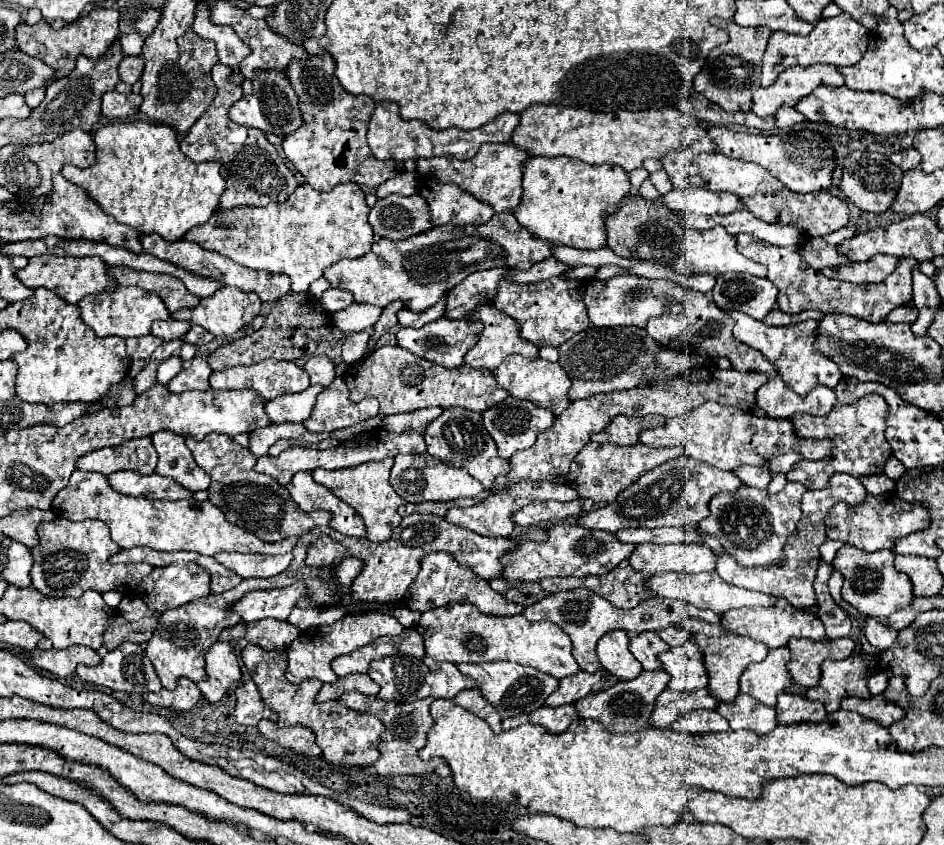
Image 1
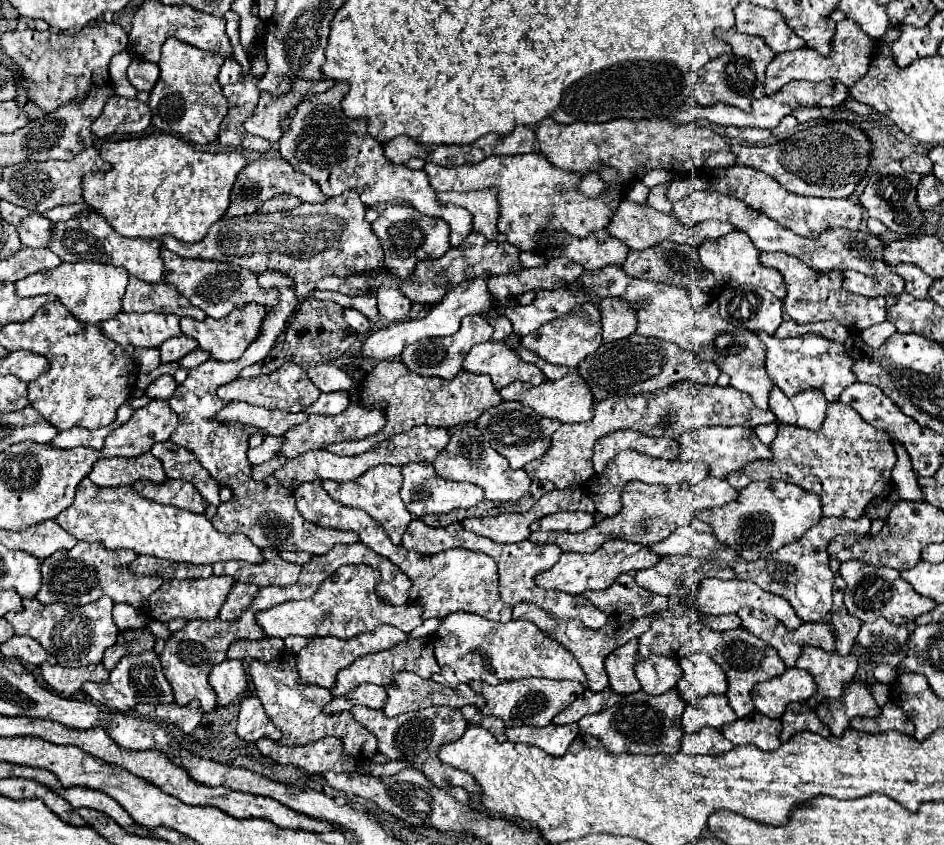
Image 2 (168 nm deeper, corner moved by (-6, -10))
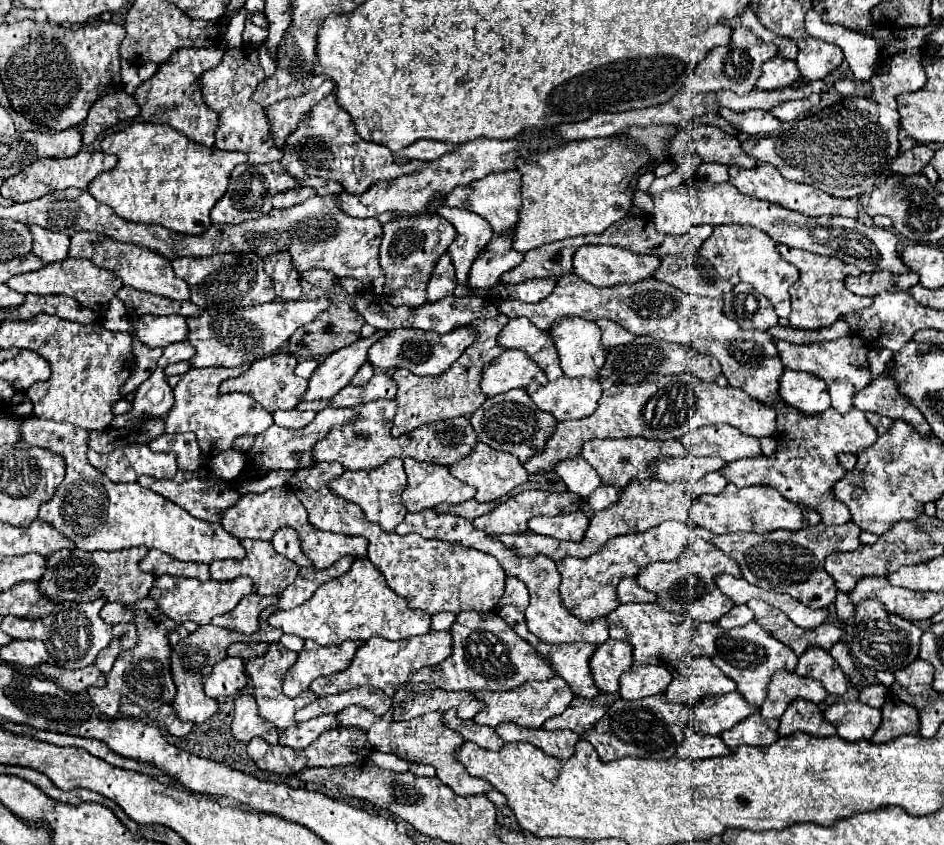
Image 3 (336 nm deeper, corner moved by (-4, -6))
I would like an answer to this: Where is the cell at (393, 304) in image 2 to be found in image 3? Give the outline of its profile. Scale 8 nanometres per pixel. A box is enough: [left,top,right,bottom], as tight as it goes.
[381,213,455,307]

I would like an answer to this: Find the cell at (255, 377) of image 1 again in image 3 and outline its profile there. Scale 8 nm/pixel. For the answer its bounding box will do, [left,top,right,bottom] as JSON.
[219,353,307,413]

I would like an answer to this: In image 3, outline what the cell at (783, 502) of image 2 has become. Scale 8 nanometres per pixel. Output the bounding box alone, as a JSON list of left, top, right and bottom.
[691,483,805,535]

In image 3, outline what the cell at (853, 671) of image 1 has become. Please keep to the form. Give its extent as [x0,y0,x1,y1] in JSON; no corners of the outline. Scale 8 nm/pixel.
[823,701,881,741]

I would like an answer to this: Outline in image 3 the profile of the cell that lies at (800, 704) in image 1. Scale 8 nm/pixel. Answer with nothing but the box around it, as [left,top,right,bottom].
[779,699,837,737]

